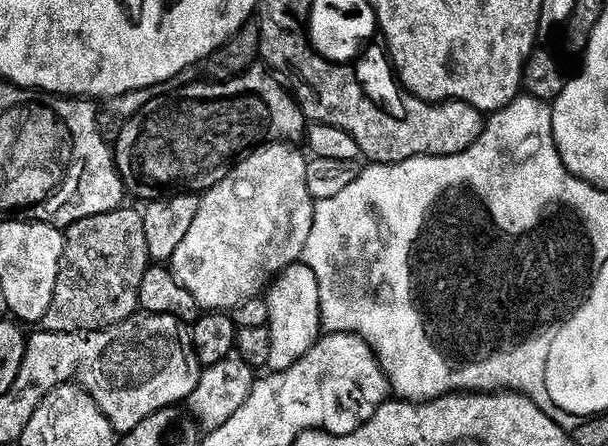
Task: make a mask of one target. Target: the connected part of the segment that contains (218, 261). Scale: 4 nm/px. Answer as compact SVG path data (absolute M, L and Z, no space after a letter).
M267 144L249 155L246 167L241 167L242 174L235 173L233 176L225 178L220 184L216 184L205 194L201 195L199 204L199 212L192 222L192 228L188 231L188 236L181 241L177 248L173 259L172 269L176 280L184 288L188 288L188 292L192 292L192 300L196 300L196 304L206 312L233 312L238 306L244 304L248 300L257 298L267 293L268 287L282 271L287 270L290 266L295 265L301 259L304 248L308 244L308 236L312 232L312 224L314 223L314 207L316 201L309 194L308 184L306 183L306 167L308 158L305 153L294 150L290 144Z

